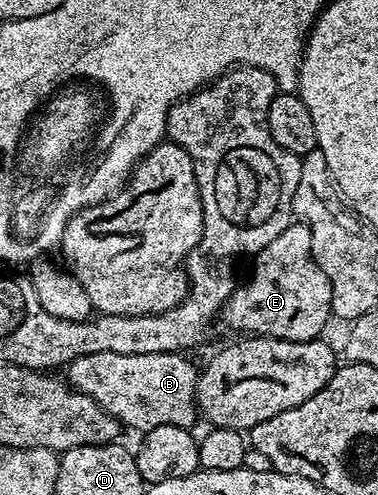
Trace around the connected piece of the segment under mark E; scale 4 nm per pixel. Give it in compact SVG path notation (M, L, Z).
M299 220L292 221L290 226L262 250L254 255L255 267L251 270L251 279L247 283L236 285L231 299L221 311L222 321L227 321L231 330L240 330L243 336L262 336L264 338L280 338L294 342L313 342L320 337L319 334L327 326L327 321L332 321L331 311L331 286L325 272L315 262L311 251L311 230L309 226Z

